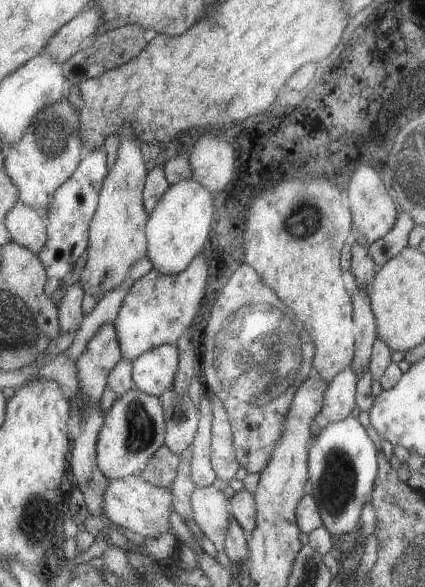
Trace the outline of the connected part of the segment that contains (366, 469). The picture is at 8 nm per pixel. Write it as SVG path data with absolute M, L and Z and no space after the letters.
M349 416L347 419L330 423L316 438L312 440L309 456L309 480L313 484L313 497L321 510L323 524L334 537L350 535L358 530L362 508L366 502L371 502L379 475L379 451L374 440L368 436L366 428L357 418Z

